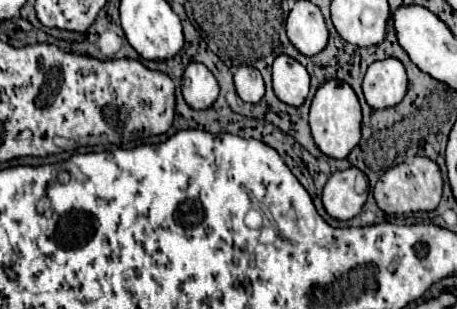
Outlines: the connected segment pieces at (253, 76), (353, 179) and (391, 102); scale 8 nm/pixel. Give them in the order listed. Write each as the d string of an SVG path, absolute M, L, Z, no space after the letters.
M242 65L234 73L234 85L236 93L246 103L258 103L264 97L264 81L256 67Z
M348 167L344 171L336 171L330 175L322 193L322 203L330 217L346 221L360 213L368 197L368 189L358 187L360 177L364 175L358 167Z
M386 57L374 61L362 83L364 97L370 107L386 109L398 105L406 95L406 71L400 59Z

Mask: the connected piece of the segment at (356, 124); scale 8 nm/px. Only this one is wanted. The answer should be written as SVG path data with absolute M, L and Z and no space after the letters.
M330 79L330 81L324 81L316 89L312 105L310 105L310 129L322 153L326 153L328 157L336 157L336 159L348 157L348 153L360 141L360 121L362 121L360 101L348 83Z

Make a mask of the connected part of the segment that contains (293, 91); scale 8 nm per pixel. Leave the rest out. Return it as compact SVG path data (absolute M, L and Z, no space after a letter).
M278 55L272 65L274 93L280 101L300 107L310 89L310 75L296 59L288 55Z

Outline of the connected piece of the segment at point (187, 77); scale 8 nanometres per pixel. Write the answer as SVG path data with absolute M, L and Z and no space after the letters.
M188 63L182 77L182 95L192 109L206 109L218 97L218 81L202 63Z

